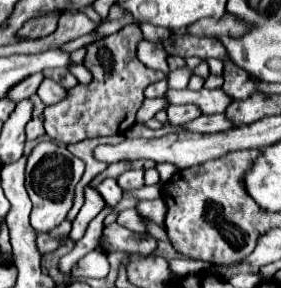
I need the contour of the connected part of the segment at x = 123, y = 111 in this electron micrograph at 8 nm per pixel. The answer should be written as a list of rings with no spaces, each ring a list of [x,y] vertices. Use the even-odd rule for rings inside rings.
[[[131,23],[113,35],[85,45],[87,53],[83,65],[93,75],[91,83],[67,89],[65,97],[59,103],[47,105],[43,111],[45,133],[53,141],[69,145],[87,137],[125,133],[135,123],[135,115],[143,103],[145,87],[165,79],[165,73],[149,69],[137,59],[139,41],[143,41],[143,33],[137,23]]]

